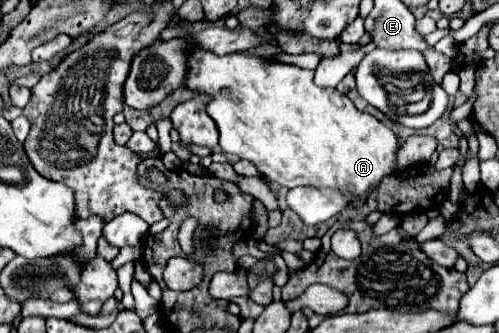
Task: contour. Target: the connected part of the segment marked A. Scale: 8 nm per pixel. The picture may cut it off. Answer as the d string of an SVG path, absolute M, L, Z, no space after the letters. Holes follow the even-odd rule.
M192 49L188 61L188 77L184 83L190 89L212 95L212 101L208 103L208 115L218 125L222 151L234 161L246 159L254 163L266 181L286 189L300 185L316 189L340 189L342 193L350 193L354 199L374 193L382 179L396 171L396 153L400 147L396 133L376 117L358 111L354 103L336 89L316 87L312 77L314 71L276 63L266 57L240 53L216 57L210 51ZM214 83L226 83L232 91L232 97L214 97Z

